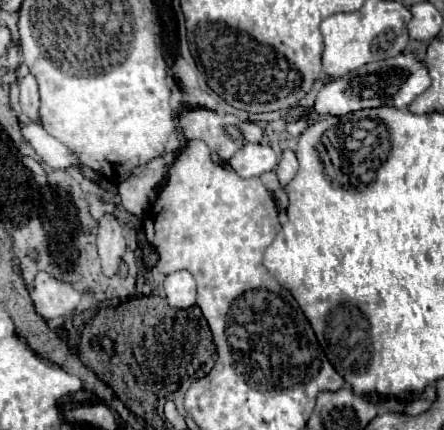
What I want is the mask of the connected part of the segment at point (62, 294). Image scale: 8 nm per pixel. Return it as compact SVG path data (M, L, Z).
M39 273L35 279L35 287L31 289L35 309L47 321L73 313L79 297L81 295L71 285L61 283L47 273Z

